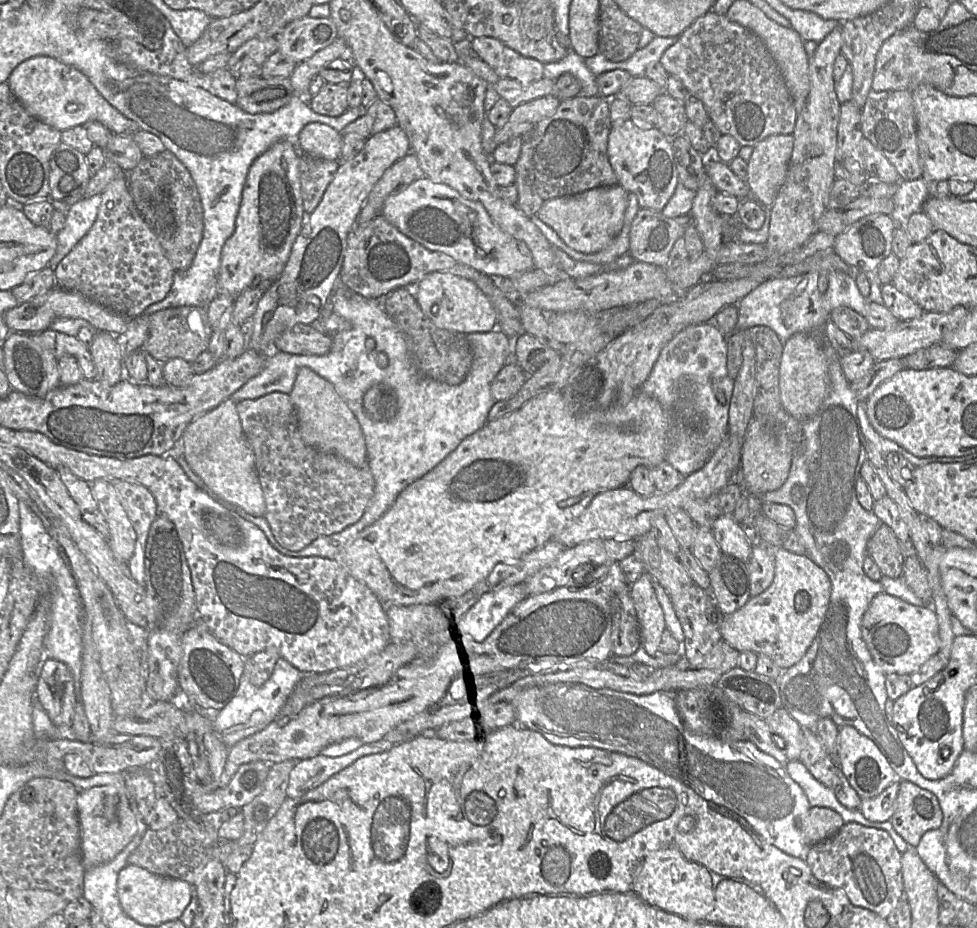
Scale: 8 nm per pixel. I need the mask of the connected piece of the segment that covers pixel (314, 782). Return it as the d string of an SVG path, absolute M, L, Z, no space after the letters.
M380 740L375 743L364 744L353 752L340 757L331 758L319 754L298 761L290 773L286 791L287 797L291 799L299 798L352 765L358 759L387 751L392 746L392 743Z

